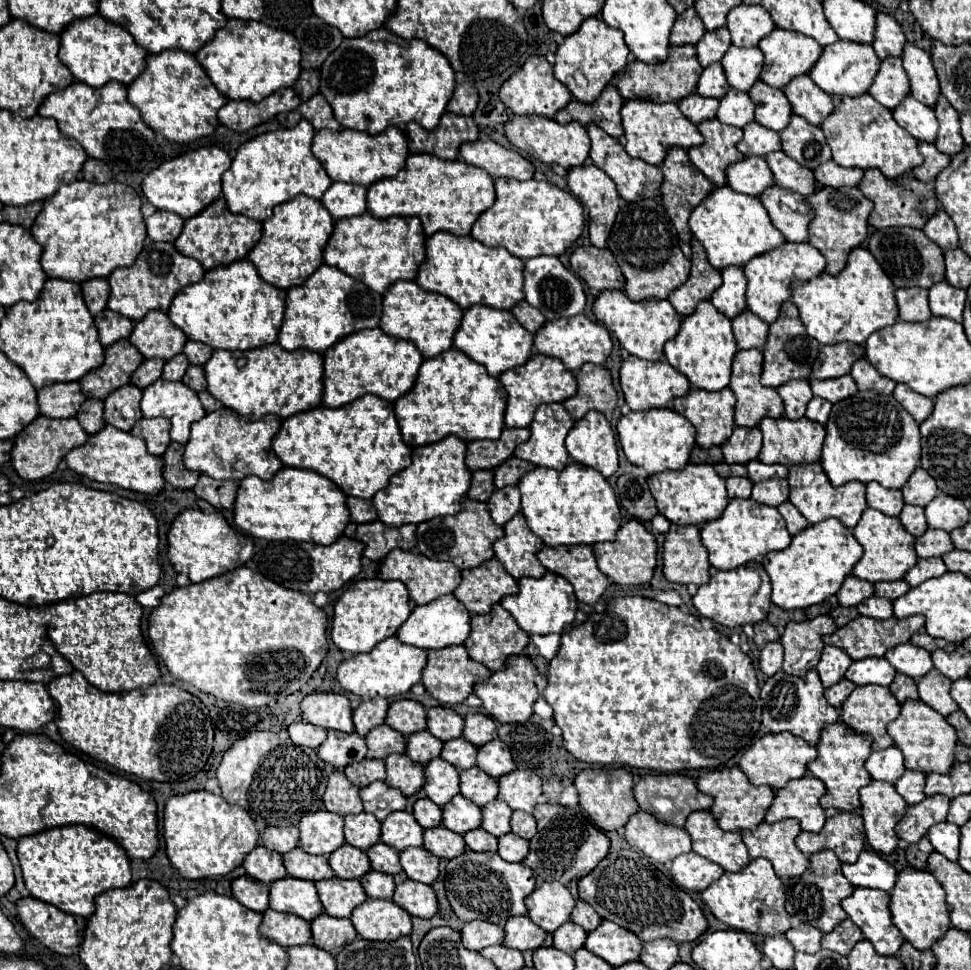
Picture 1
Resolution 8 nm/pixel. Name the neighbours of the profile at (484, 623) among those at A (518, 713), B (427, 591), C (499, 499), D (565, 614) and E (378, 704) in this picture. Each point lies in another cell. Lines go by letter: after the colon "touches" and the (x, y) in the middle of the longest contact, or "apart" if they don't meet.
A: touches (505, 660)
B: apart
C: apart
D: touches (514, 620)
E: apart

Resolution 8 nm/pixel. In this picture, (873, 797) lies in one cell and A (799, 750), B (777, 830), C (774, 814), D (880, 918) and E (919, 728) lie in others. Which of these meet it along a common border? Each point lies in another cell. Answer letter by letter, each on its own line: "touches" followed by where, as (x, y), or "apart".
A: apart
B: apart
C: apart
D: apart
E: apart

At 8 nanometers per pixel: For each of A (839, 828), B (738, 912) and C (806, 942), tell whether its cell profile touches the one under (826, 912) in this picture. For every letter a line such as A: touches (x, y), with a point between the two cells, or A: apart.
A: touches (830, 850)
B: touches (785, 898)
C: touches (814, 926)

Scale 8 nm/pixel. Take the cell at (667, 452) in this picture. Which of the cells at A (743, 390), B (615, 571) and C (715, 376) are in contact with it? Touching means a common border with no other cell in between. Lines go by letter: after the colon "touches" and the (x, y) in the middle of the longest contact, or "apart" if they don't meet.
A: apart
B: apart
C: apart

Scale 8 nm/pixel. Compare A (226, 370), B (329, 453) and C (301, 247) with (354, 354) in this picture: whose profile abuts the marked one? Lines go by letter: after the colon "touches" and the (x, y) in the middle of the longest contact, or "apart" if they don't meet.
A: touches (321, 378)
B: touches (357, 398)
C: apart

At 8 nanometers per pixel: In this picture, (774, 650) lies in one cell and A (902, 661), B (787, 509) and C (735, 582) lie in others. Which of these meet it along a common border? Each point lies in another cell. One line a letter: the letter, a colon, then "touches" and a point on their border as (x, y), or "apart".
A: apart
B: apart
C: apart

